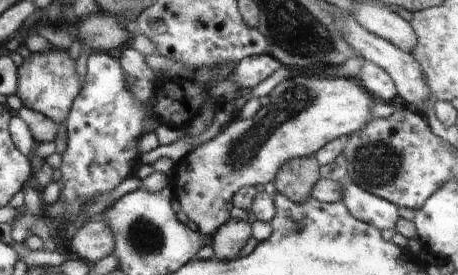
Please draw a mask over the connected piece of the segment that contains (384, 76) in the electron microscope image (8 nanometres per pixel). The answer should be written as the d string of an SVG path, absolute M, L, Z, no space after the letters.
M371 61L364 62L357 80L376 101L392 102L398 97L392 76Z

